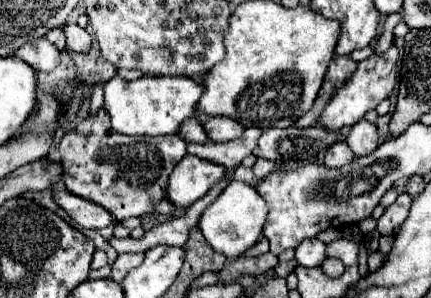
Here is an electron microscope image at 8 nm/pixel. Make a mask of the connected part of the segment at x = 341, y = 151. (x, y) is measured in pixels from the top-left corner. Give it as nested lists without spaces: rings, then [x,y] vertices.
[[[336,142],[328,148],[326,152],[326,158],[324,158],[324,164],[330,166],[330,168],[340,168],[340,166],[346,166],[354,160],[354,152],[348,148],[346,142]]]

